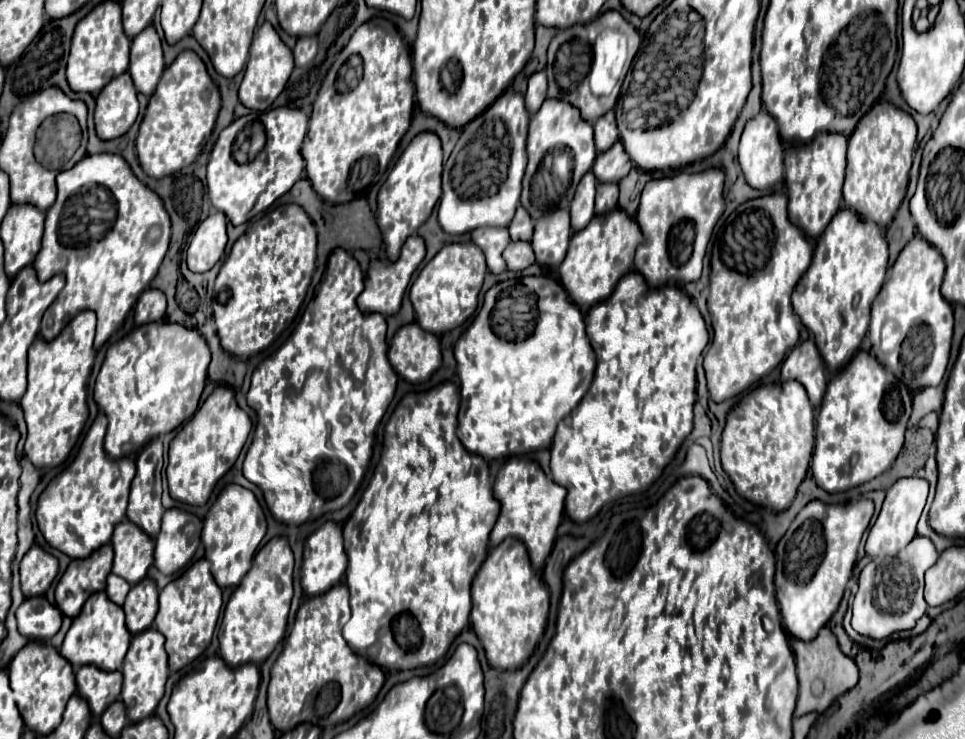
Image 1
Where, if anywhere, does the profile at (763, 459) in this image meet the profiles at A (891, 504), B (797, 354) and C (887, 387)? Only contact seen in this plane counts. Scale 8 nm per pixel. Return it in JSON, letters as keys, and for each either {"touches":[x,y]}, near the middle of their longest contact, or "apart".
{"A":"apart","B":{"touches":[804,389]},"C":{"touches":[814,441]}}

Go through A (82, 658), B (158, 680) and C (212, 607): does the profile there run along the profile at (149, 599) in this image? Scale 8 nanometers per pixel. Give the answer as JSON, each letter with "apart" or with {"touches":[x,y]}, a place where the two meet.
{"A":{"touches":[125,621]},"B":{"touches":[141,631]},"C":{"touches":[157,608]}}

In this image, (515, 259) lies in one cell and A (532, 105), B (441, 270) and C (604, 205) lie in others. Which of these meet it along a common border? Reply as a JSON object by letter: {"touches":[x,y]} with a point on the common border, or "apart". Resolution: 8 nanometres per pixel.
{"A":"apart","B":"apart","C":"apart"}

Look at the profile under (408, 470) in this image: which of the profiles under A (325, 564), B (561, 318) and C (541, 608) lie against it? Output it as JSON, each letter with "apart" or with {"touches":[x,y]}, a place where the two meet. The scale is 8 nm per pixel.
{"A":{"touches":[345,552]},"B":{"touches":[457,425]},"C":{"touches":[470,588]}}

